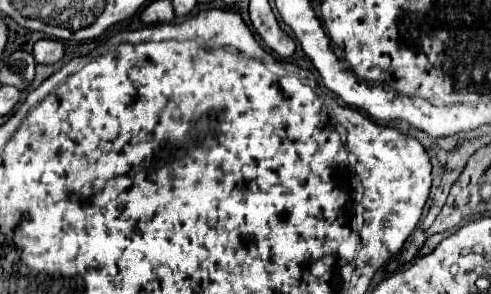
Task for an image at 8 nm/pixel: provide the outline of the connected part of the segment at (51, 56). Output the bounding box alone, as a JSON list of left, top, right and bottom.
[34,39,64,65]

